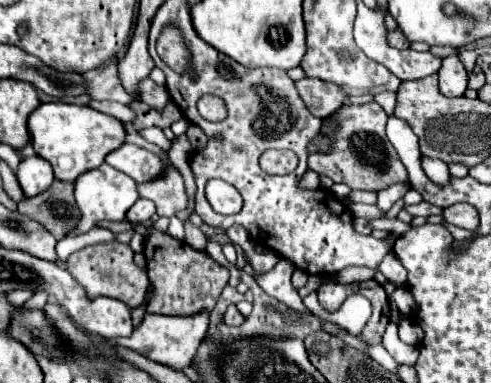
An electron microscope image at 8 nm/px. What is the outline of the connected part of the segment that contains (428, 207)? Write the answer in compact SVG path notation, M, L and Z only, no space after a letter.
M420 202L420 204L416 204L416 206L408 206L406 208L412 216L430 216L430 214L442 214L442 208L438 208L438 206L432 206L432 204L428 204L428 202Z

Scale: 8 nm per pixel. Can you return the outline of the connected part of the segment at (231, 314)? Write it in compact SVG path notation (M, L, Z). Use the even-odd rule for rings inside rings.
M230 304L228 310L226 310L226 316L224 316L224 322L228 326L240 326L244 322L244 316L238 312L238 308L234 304Z

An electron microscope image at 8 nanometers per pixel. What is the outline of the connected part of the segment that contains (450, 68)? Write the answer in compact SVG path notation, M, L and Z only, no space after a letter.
M446 56L442 60L440 76L440 92L446 96L462 96L468 86L468 72L464 70L458 56Z

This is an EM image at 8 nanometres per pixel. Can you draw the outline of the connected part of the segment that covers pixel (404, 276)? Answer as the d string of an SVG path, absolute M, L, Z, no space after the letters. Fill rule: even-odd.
M396 254L386 256L386 260L378 266L378 270L394 284L394 286L404 286L408 280L408 270L402 266L402 262L396 258Z

